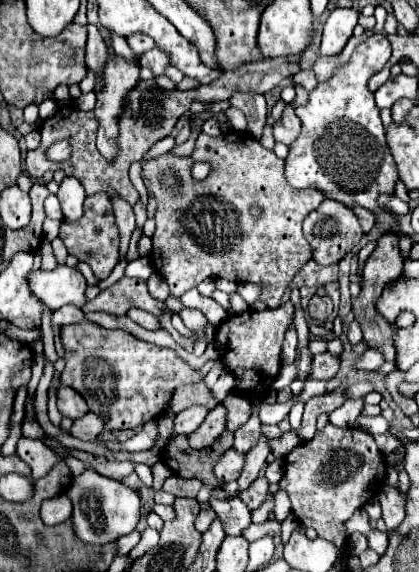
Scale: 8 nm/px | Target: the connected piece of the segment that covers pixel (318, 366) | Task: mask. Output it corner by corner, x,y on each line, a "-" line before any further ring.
329,352
317,354
317,356
313,356
313,372
309,378
331,380
337,374
339,364
341,364
341,360
335,360
335,356
331,356

